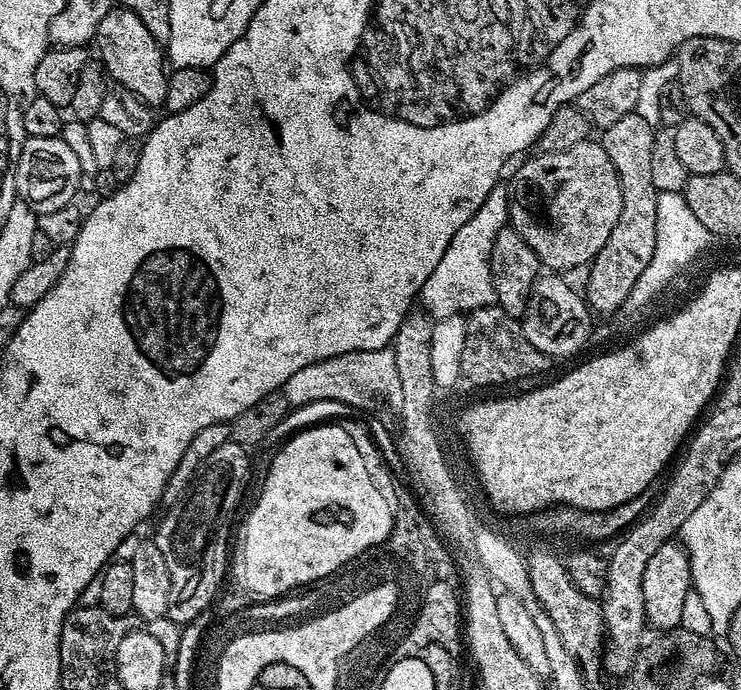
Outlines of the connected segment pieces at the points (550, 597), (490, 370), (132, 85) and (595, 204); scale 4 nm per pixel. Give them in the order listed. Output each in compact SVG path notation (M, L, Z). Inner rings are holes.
M536 548L527 553L526 561L530 574L530 586L534 590L534 598L550 614L550 622L554 622L566 650L577 660L587 661L587 656L592 656L596 651L601 651L606 640L604 630L604 609L601 601L590 594L584 594L571 581L570 574L565 568L565 561L548 548Z
M498 306L475 308L467 313L465 330L460 374L465 381L468 379L480 388L512 384L527 376L540 376L550 364L550 357L538 350L523 334L521 321Z
M119 6L112 7L106 18L98 22L94 47L100 51L99 63L115 83L130 90L130 94L134 94L146 105L163 105L168 85L166 52L154 38L154 34L146 30L146 25L142 23L142 18L138 18L138 14Z
M589 138L578 142L568 150L559 150L557 153L541 151L533 160L528 160L512 176L512 181L507 181L508 189L508 224L534 250L541 265L548 270L562 270L558 268L580 268L591 265L593 258L606 246L606 238L610 238L610 230L614 230L614 222L618 222L618 214L622 214L622 186L618 186L618 170L614 170L614 162L610 162L610 154L606 154L604 147L595 139Z

